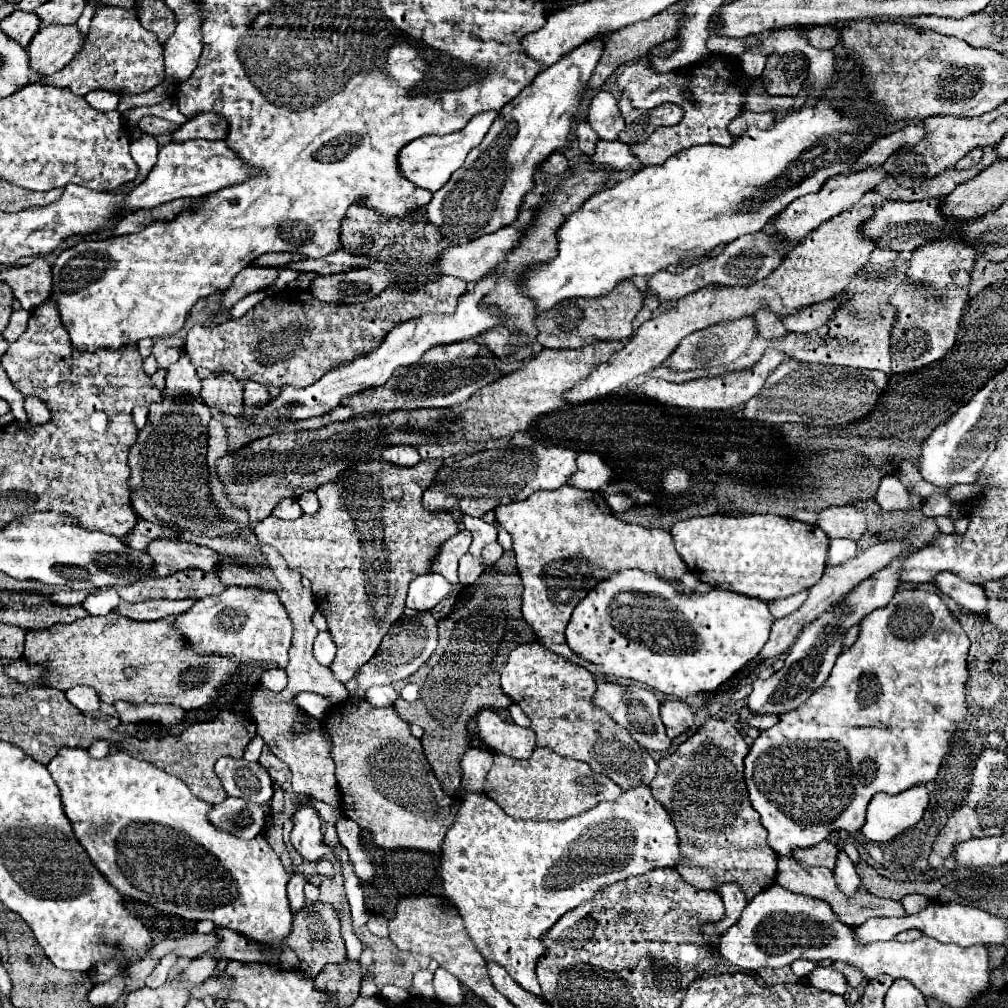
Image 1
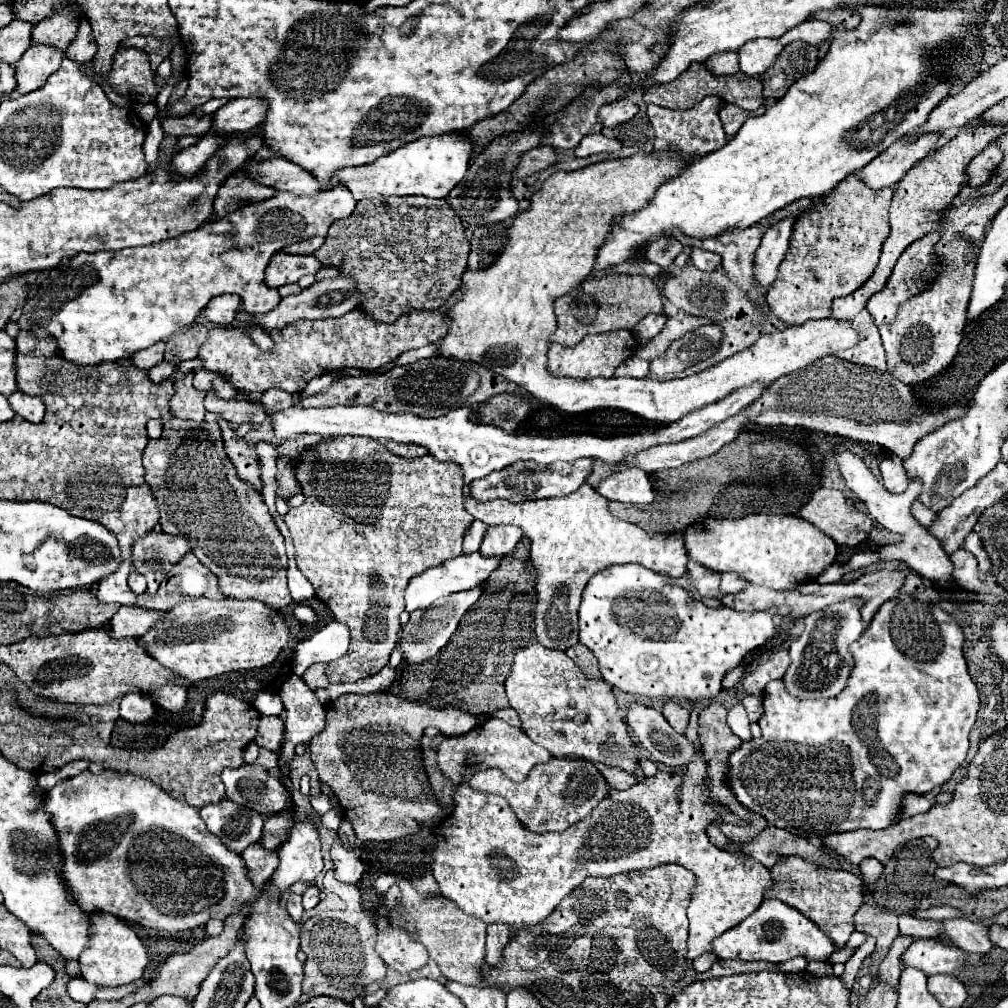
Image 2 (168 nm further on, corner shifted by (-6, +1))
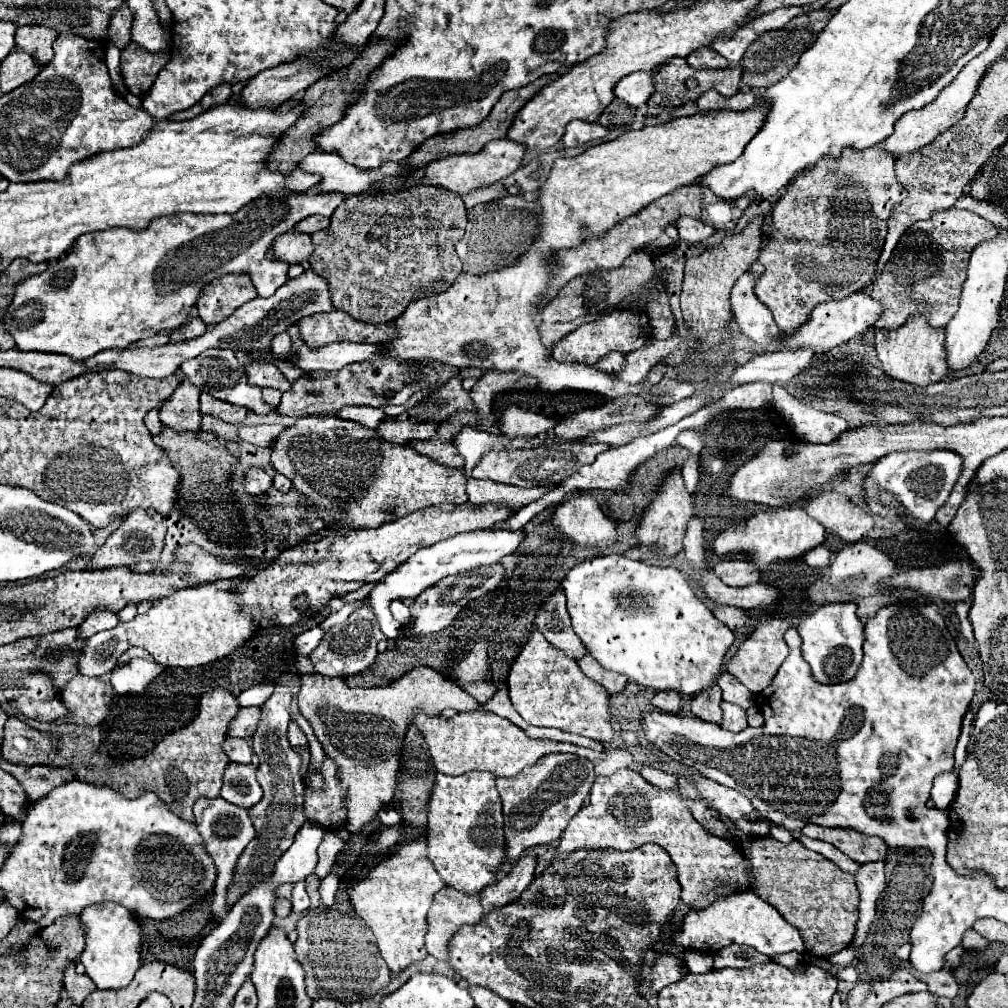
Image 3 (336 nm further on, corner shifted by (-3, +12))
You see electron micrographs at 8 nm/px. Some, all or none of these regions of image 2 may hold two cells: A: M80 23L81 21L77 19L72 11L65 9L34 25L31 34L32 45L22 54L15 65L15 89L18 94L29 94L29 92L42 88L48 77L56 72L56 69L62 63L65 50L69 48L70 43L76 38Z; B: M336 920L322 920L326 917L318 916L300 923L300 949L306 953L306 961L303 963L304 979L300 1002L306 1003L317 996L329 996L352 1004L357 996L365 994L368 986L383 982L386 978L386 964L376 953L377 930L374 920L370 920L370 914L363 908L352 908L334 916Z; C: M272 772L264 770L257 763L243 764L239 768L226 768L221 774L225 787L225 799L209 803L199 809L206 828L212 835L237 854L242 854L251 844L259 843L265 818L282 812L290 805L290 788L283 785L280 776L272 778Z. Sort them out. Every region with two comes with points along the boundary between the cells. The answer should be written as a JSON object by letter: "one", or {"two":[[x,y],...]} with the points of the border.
{"A":{"two":[[32,45],[52,45],[64,51]]},"B":"one","C":{"two":[[225,799],[230,799],[253,809],[264,818]]}}

